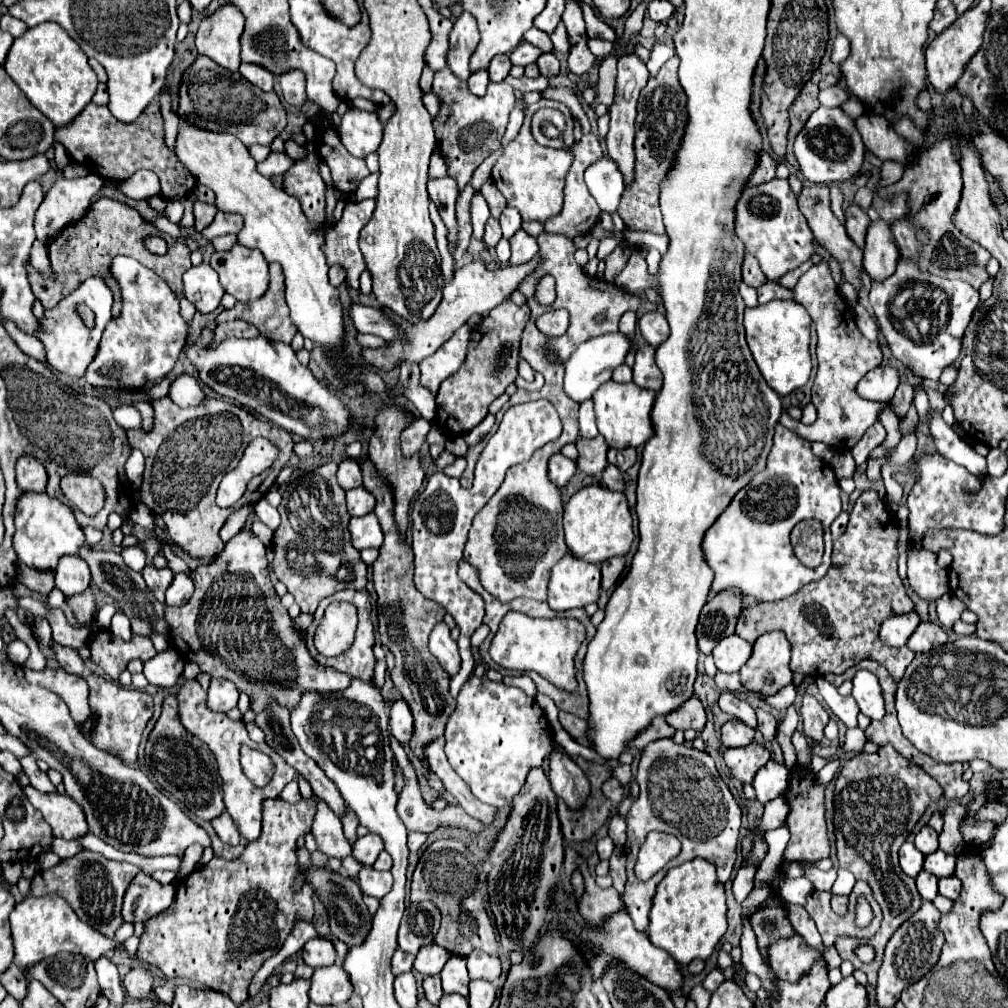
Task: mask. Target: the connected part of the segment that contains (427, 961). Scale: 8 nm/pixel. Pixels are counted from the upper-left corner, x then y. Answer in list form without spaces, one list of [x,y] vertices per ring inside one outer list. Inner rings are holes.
[[[435,942],[427,944],[419,950],[419,954],[415,958],[415,970],[423,976],[437,976],[449,958],[451,958],[451,954],[445,948],[441,948],[439,944],[435,944]]]

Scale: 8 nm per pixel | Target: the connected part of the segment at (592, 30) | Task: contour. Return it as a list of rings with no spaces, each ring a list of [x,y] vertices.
[[[583,4],[583,16],[585,16],[585,24],[587,24],[587,36],[589,38],[603,38],[603,40],[609,40],[609,42],[615,42],[615,30],[603,22],[591,6]]]

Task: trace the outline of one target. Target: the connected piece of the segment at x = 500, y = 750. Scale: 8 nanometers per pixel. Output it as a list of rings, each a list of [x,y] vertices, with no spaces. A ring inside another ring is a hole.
[[[471,676],[457,696],[457,708],[447,722],[445,740],[445,754],[449,758],[449,764],[471,786],[471,792],[481,802],[503,808],[513,802],[515,794],[519,794],[529,770],[541,766],[547,754],[551,754],[553,730],[535,698],[529,698],[523,690],[507,686],[503,682],[493,682],[487,676]]]

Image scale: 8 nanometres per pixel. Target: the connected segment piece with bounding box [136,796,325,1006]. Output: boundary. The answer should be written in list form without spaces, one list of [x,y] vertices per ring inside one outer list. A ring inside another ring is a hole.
[[[281,798],[267,800],[263,804],[263,832],[259,840],[251,842],[245,852],[235,860],[213,858],[209,864],[199,866],[187,878],[177,882],[175,902],[155,918],[147,920],[145,932],[141,936],[141,944],[136,956],[142,963],[155,965],[163,970],[165,976],[183,976],[197,980],[201,984],[211,984],[215,990],[223,990],[231,996],[231,1000],[241,1006],[249,994],[249,984],[261,964],[271,958],[285,942],[293,924],[297,920],[311,922],[313,920],[313,886],[307,882],[309,868],[325,868],[325,860],[321,854],[311,854],[311,862],[307,866],[299,866],[297,860],[297,838],[307,834],[313,824],[313,816],[317,810],[317,798],[301,800],[297,804],[283,802]],[[303,874],[303,886],[293,890],[293,880]]]

